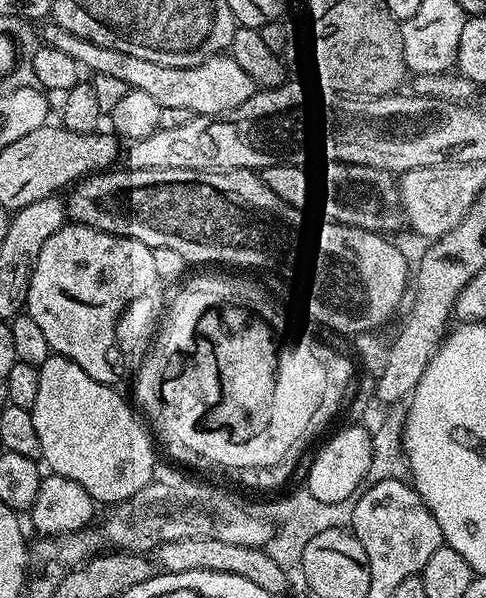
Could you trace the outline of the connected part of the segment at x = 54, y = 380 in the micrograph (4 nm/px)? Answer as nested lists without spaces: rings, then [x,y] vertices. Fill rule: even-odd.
[[[51,354],[40,368],[38,398],[31,413],[40,442],[40,459],[53,475],[78,481],[97,504],[115,505],[153,482],[156,455],[142,424],[115,386],[94,381],[64,355]]]

